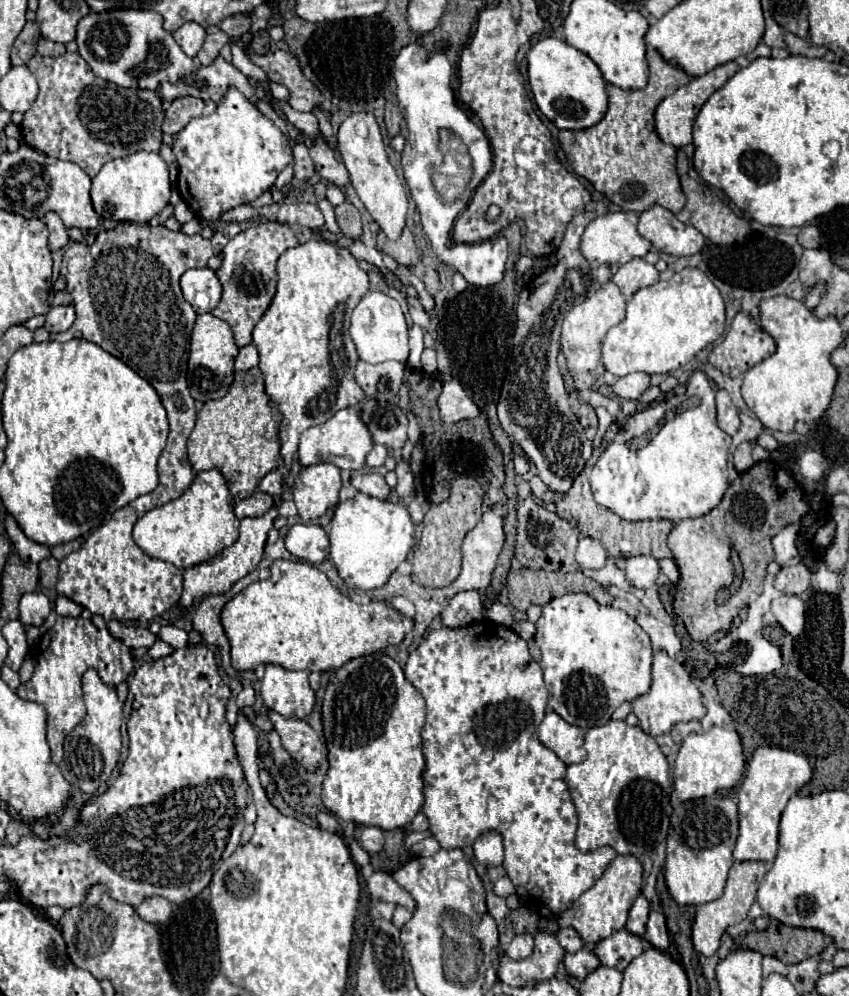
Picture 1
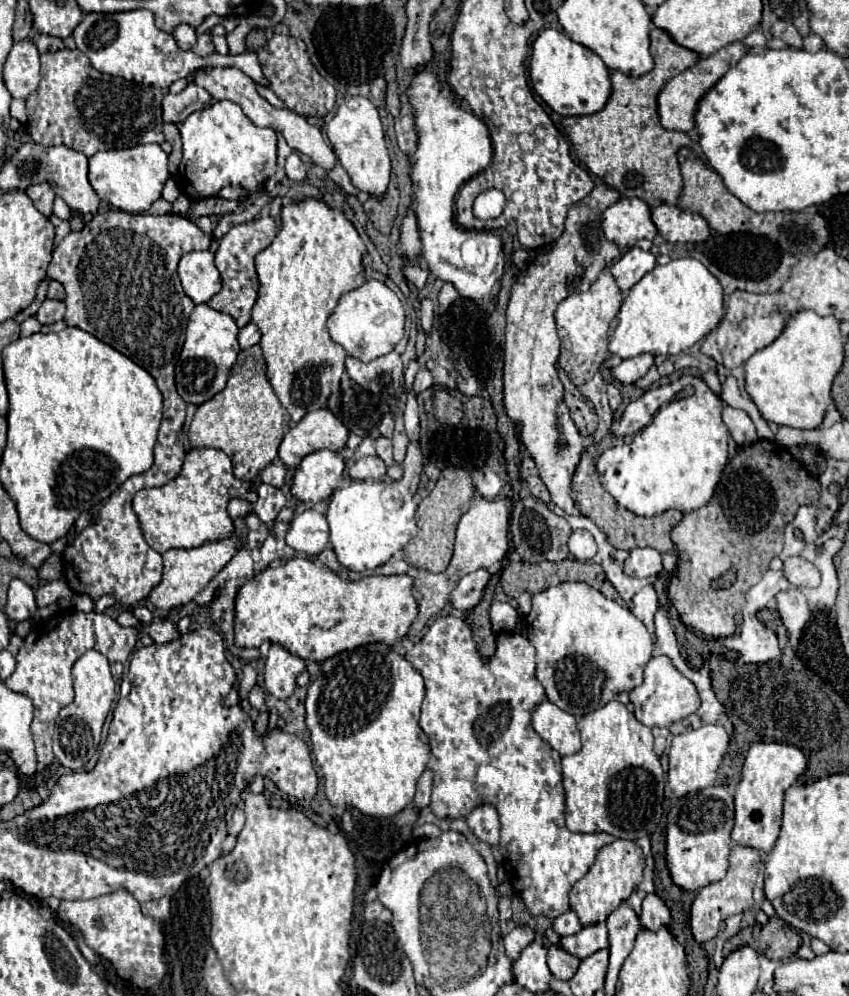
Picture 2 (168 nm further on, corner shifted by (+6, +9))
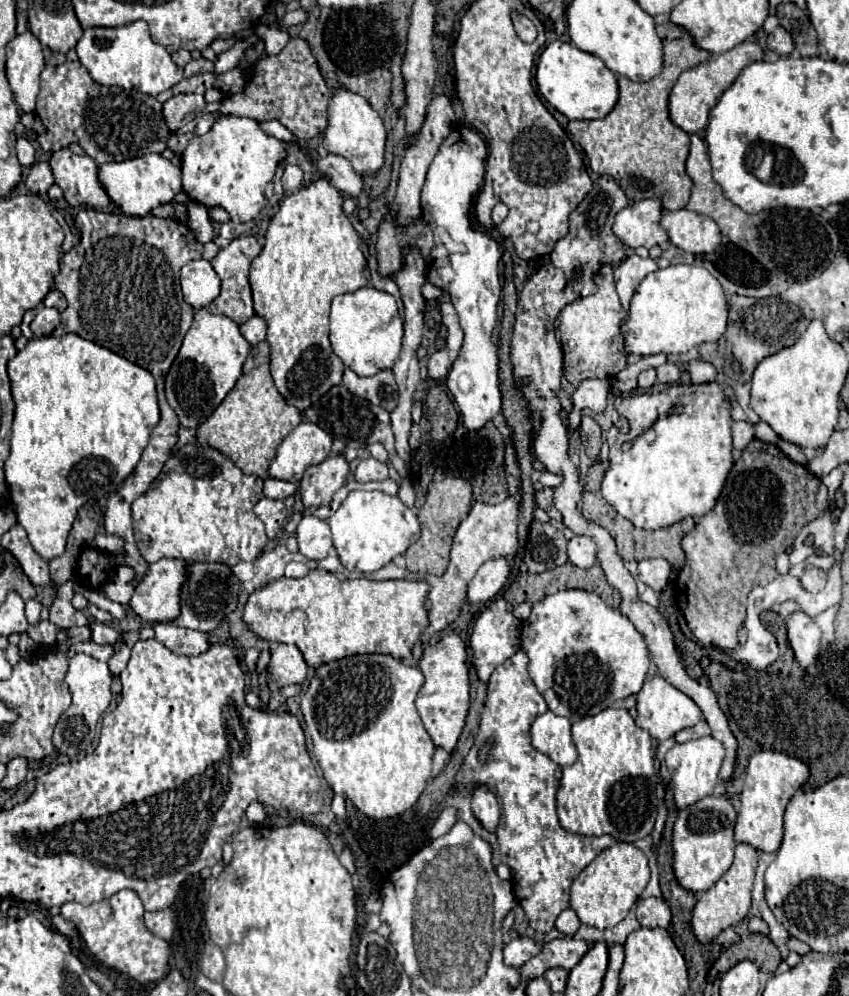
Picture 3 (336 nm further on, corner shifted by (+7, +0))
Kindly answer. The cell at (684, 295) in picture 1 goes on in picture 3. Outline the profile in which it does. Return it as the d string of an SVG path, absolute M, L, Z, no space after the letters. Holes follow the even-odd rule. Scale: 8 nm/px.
M675 246L657 259L658 269L645 276L645 280L639 284L631 300L629 318L621 324L627 356L687 354L691 348L697 348L703 342L717 342L719 352L713 365L718 372L725 374L725 352L729 352L729 342L725 340L728 296L723 286L705 270L701 262L703 256Z

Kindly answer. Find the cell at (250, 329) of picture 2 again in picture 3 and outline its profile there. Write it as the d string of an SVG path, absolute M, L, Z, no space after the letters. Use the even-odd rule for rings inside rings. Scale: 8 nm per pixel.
M253 316L251 320L247 320L247 322L241 326L241 334L243 334L243 338L245 338L251 346L257 346L259 342L263 342L263 340L265 340L265 332L267 332L265 320L259 318L259 316Z

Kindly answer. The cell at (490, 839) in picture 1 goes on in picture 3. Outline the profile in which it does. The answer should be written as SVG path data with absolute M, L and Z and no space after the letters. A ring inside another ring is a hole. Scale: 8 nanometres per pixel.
M477 788L473 792L473 800L471 800L471 808L473 808L473 816L481 822L481 826L487 832L495 832L497 824L499 824L499 804L493 792L489 792L487 788Z

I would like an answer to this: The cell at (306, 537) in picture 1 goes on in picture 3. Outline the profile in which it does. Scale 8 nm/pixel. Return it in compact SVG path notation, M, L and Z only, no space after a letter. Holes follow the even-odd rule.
M303 516L295 536L299 542L299 552L311 560L323 560L333 548L329 524L317 516Z

